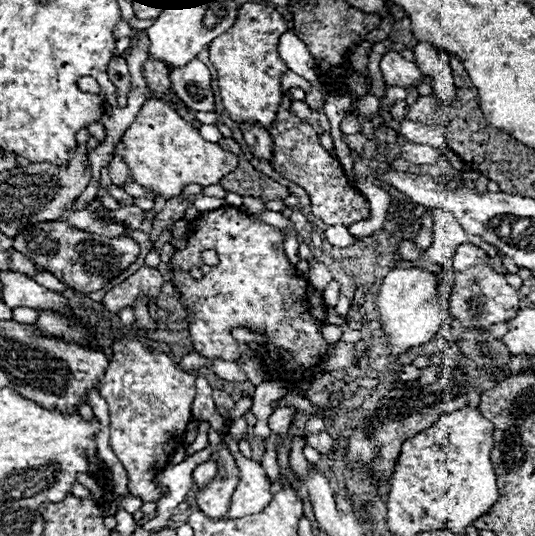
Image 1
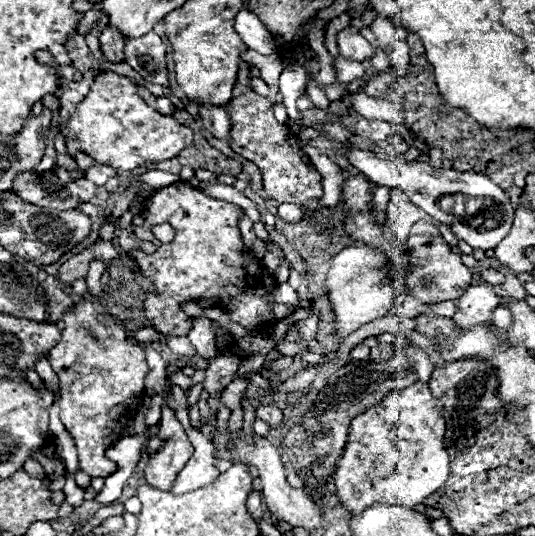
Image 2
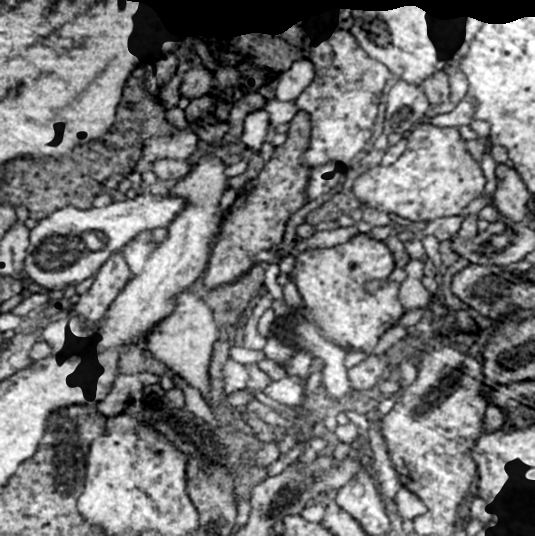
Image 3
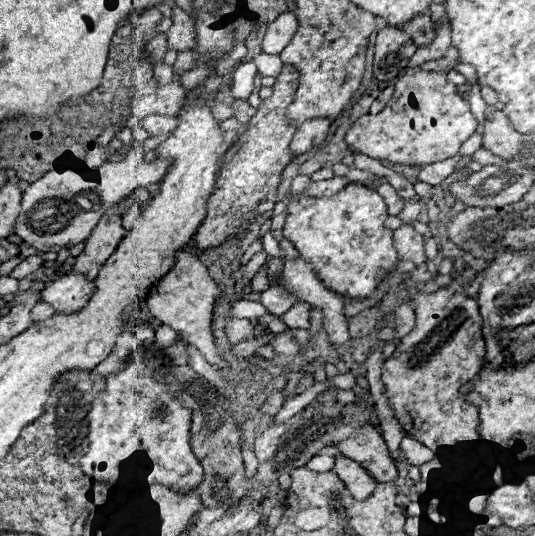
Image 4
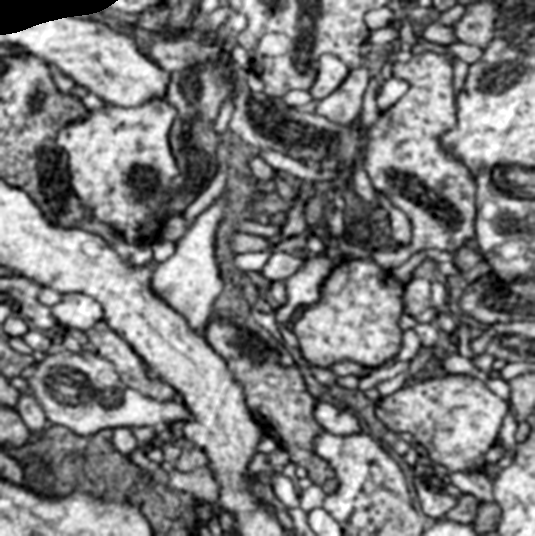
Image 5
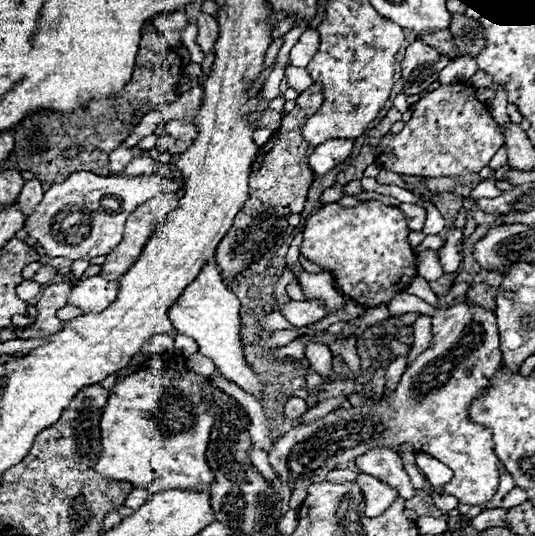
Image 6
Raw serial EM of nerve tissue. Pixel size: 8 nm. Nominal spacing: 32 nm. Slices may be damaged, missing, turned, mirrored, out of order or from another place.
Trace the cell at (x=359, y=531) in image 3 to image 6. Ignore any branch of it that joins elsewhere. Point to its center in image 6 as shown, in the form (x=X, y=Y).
(x=378, y=496)

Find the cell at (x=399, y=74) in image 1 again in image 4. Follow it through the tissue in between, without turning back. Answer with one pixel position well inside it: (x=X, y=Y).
(x=180, y=37)

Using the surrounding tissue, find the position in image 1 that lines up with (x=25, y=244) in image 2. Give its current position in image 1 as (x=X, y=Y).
(x=71, y=271)

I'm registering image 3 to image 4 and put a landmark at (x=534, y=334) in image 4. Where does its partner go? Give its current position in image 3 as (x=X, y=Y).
(x=534, y=393)

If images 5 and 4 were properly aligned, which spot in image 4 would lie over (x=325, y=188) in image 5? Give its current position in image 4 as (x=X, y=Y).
(x=336, y=368)

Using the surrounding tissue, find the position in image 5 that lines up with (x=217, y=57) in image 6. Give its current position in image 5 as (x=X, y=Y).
(x=236, y=530)

